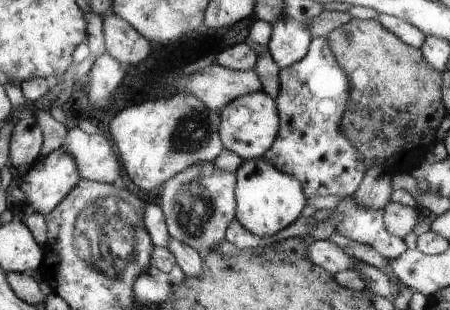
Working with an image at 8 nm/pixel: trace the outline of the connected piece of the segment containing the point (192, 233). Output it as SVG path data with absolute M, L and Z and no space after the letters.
M214 162L194 163L164 182L158 204L171 237L192 247L202 256L226 241L225 231L236 215L235 172L224 171Z

